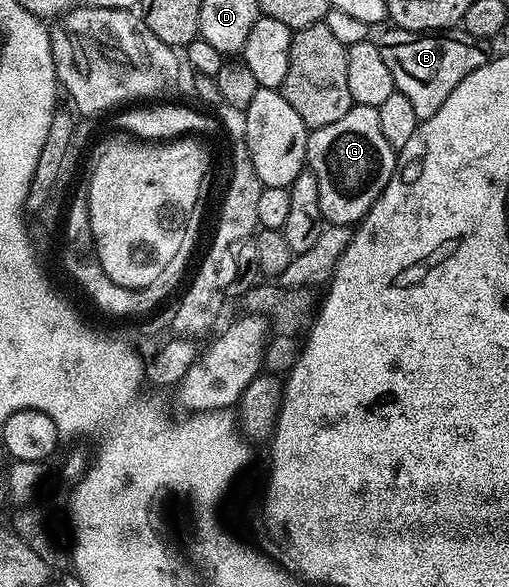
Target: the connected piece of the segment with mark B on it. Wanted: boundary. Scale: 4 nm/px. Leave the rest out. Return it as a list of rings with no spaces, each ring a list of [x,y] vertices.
[[[390,28],[377,38],[381,48],[381,56],[393,72],[393,80],[398,93],[409,96],[413,108],[419,119],[433,116],[449,92],[469,76],[469,72],[477,72],[492,57],[488,43],[484,39],[473,36],[461,28],[452,28],[448,31],[437,30],[422,34],[412,30]]]

